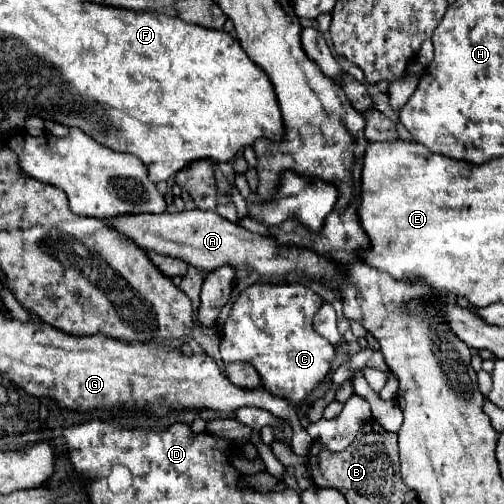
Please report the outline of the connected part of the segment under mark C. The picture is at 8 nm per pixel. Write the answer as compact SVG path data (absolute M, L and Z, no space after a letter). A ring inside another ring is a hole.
M253 284L235 300L221 332L221 358L225 364L247 362L259 372L265 390L301 402L327 376L335 348L313 330L313 316L323 298L307 284Z

